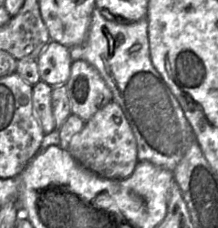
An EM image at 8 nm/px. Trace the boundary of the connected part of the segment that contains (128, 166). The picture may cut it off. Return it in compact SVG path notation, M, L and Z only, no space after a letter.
M113 100L85 122L67 151L83 167L107 179L128 178L138 163L135 136L121 107Z

